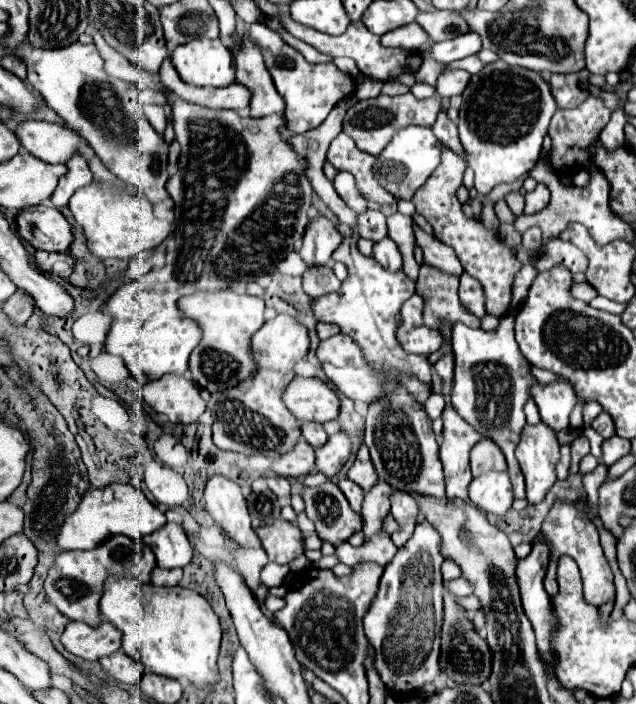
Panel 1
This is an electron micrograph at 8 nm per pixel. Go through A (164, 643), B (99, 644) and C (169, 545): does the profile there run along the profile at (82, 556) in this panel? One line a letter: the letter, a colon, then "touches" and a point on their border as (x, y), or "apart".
A: touches (116, 575)
B: touches (87, 623)
C: touches (151, 551)

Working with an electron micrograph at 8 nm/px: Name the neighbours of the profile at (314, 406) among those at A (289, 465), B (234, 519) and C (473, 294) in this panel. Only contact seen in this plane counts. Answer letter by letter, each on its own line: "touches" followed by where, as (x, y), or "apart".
A: apart
B: apart
C: apart

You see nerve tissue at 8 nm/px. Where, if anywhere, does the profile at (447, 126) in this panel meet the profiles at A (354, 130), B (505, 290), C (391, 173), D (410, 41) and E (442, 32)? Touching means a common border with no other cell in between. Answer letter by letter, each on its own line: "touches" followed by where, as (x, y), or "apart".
A: touches (437, 116)
B: touches (454, 152)
C: touches (436, 136)
D: apart
E: apart

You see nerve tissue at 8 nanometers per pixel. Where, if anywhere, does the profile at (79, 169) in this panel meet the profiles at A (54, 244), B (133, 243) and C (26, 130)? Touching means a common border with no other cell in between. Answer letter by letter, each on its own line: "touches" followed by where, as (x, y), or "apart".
A: touches (53, 205)
B: touches (76, 191)
C: touches (70, 157)

